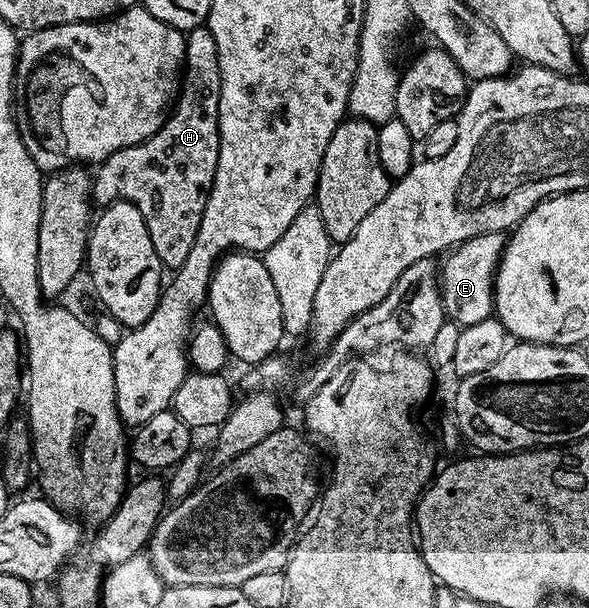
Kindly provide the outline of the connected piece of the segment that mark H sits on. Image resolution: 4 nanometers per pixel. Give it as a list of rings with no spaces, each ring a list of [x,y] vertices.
[[[207,27],[190,29],[185,33],[185,68],[181,79],[180,94],[170,112],[165,126],[143,143],[123,147],[96,166],[92,174],[92,200],[104,207],[112,201],[130,201],[143,215],[151,243],[166,270],[183,267],[187,254],[199,235],[199,223],[207,207],[209,192],[215,179],[215,167],[219,163],[219,51],[215,47],[215,35]]]

